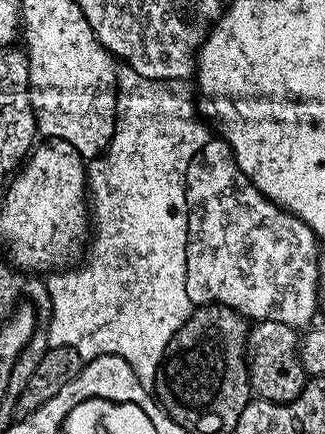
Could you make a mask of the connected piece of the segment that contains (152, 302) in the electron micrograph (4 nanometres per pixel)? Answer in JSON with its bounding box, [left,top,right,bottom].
[46,67,210,378]

